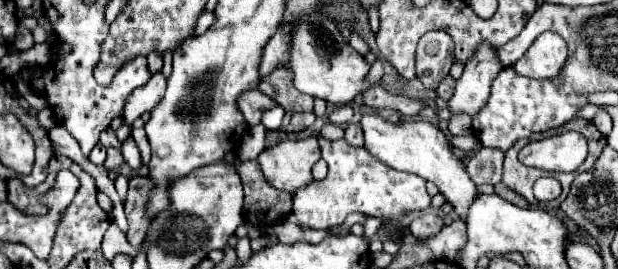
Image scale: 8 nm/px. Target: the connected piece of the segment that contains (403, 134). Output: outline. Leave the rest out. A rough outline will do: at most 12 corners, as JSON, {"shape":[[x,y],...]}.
{"shape":[[364,112],[370,156],[434,182],[464,218],[478,190],[440,128]]}

